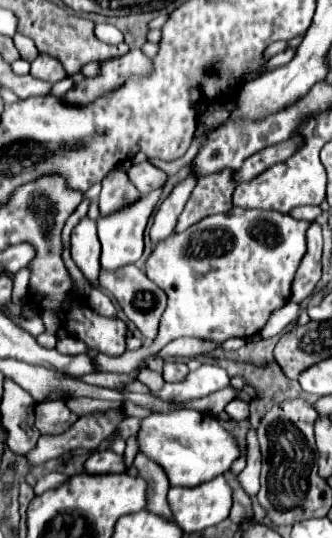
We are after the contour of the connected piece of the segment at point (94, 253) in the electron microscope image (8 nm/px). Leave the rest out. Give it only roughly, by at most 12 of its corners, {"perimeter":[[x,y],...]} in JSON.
{"perimeter":[[95,220],[71,234],[71,256],[91,284],[101,268]]}

